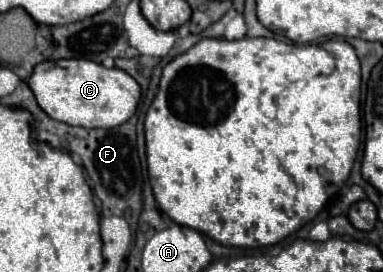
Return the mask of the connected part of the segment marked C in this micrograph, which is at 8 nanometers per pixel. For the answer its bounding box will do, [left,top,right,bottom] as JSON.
[28,59,140,129]

